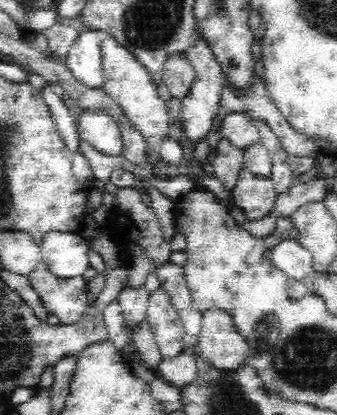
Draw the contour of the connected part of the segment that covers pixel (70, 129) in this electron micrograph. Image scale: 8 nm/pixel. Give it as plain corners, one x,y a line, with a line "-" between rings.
52,88
44,90
44,100
46,100
46,104
50,106
50,110
54,114
54,120
58,124
58,130
60,130
66,146
70,148
72,154
76,154
80,150
78,148
78,122
74,120
72,112
66,108
66,104
54,94

